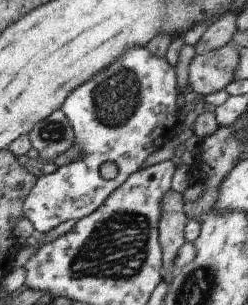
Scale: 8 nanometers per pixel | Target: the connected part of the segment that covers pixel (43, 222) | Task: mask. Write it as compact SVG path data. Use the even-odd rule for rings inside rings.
M145 47L128 49L110 66L98 71L92 78L77 86L64 99L60 110L73 130L74 143L81 148L81 159L59 166L54 172L37 178L30 192L23 199L23 216L40 234L50 232L66 220L84 218L94 212L108 198L108 195L136 171L141 162L154 150L175 137L179 121L176 116L176 79L173 68L164 59L151 55ZM104 162L116 164L114 178L105 180L100 176L100 165Z

